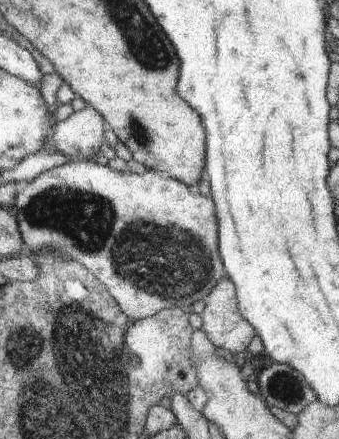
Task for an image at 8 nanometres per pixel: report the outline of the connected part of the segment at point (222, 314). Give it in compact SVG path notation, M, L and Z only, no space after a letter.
M225 277L218 285L214 287L214 290L205 299L206 307L201 314L203 328L202 330L206 333L206 337L210 339L210 342L228 353L243 358L248 346L250 345L253 338L256 336L256 331L252 328L250 323L247 323L237 309L237 296L235 287L232 281Z

